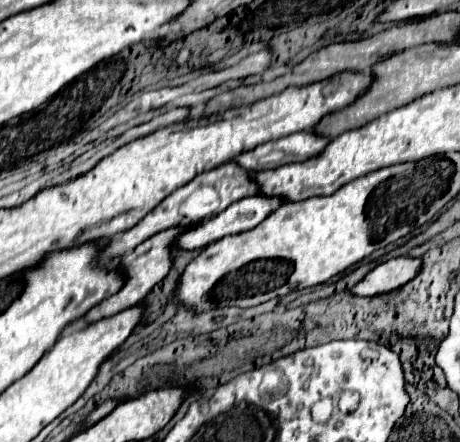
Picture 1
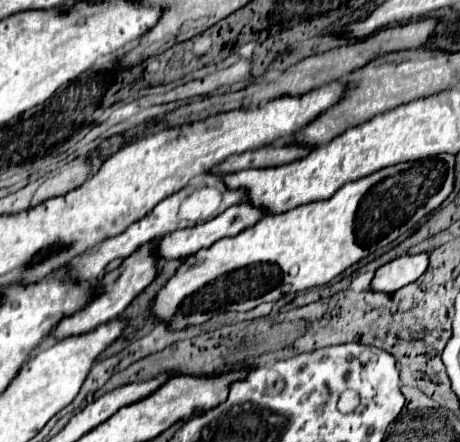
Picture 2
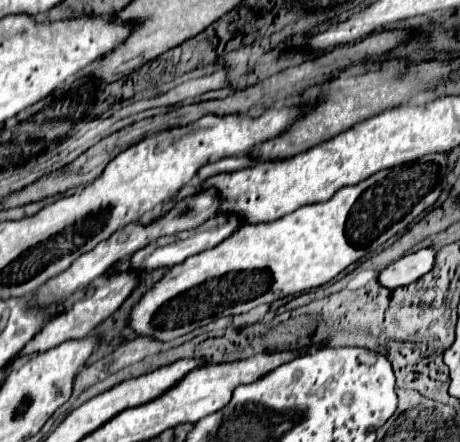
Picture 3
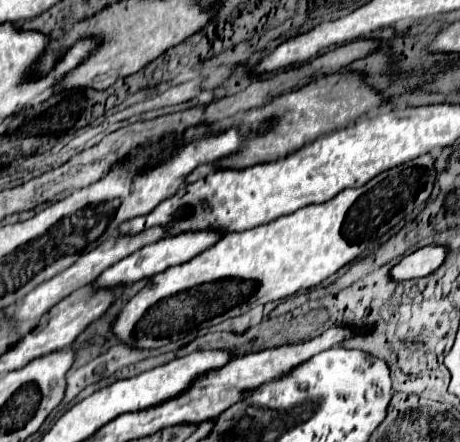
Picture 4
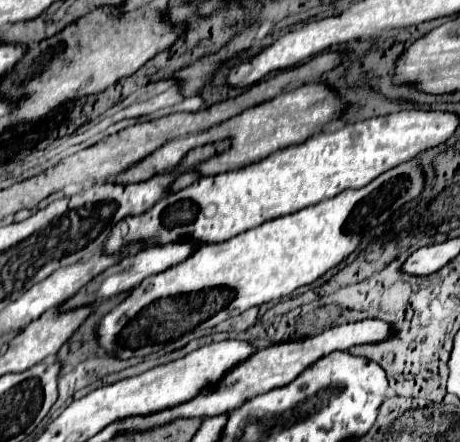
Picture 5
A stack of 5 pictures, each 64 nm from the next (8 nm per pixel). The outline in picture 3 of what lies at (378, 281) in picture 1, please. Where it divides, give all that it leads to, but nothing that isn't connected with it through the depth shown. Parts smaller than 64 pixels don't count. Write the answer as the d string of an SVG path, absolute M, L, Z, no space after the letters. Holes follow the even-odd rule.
M422 248L418 252L406 254L404 258L396 260L394 264L382 270L380 284L386 288L398 288L398 286L416 282L418 278L430 272L430 268L434 266L434 260L436 260L434 248Z

